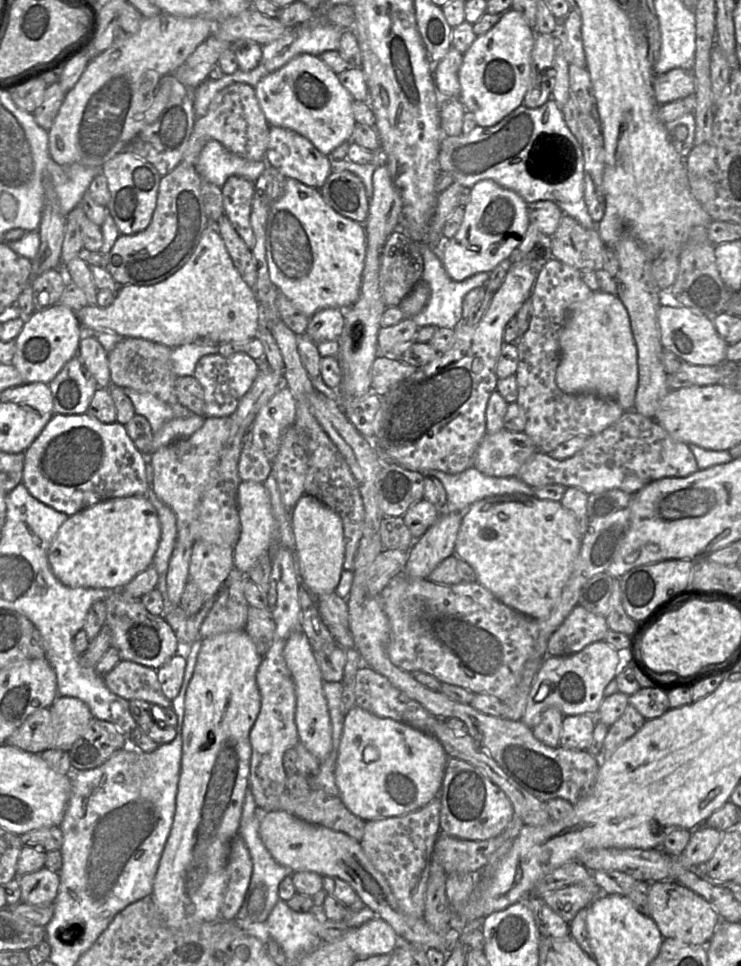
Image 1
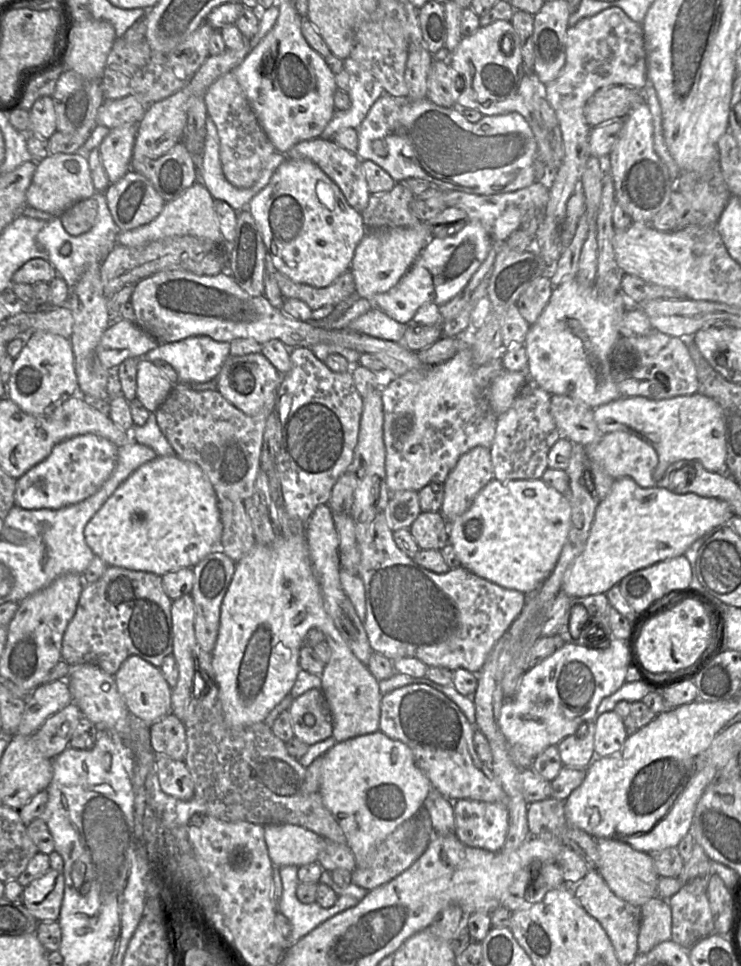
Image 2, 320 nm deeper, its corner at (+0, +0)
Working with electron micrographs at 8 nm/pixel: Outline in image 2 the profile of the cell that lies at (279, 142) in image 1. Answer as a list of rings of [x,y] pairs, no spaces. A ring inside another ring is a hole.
[[[314,138],[296,144],[285,156],[289,159],[308,159],[312,161],[339,187],[352,208],[361,213],[367,207],[370,193],[362,169],[362,160],[356,153],[349,152],[333,140]]]

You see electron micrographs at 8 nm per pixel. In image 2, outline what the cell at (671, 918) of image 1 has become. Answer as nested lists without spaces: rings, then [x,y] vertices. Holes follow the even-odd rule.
[[[596,839],[596,844],[598,848],[597,871],[617,897],[638,907],[658,897],[659,876],[650,854],[637,851],[627,843],[612,839]]]

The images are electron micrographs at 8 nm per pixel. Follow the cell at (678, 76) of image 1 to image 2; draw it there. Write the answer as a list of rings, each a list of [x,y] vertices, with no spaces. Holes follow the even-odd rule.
[[[610,86],[596,91],[584,107],[590,127],[624,119],[634,107],[644,101],[643,89],[630,86]]]

